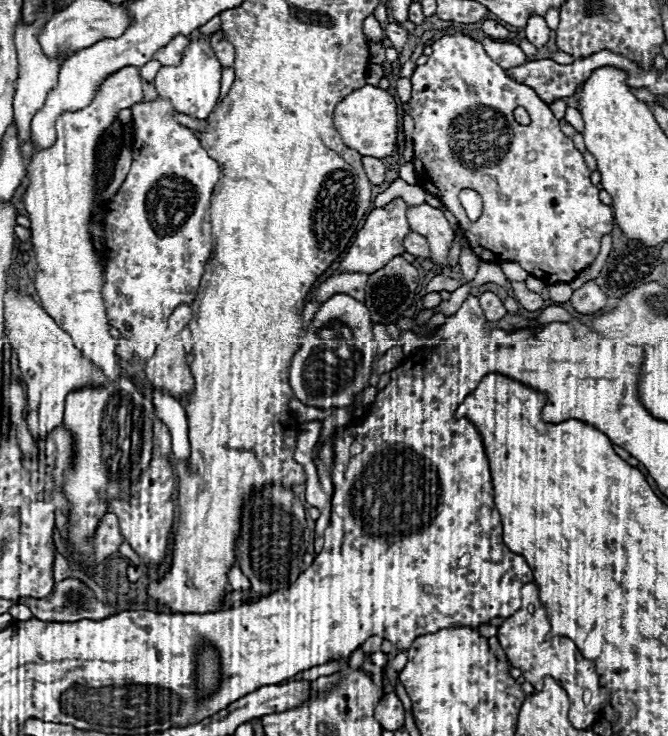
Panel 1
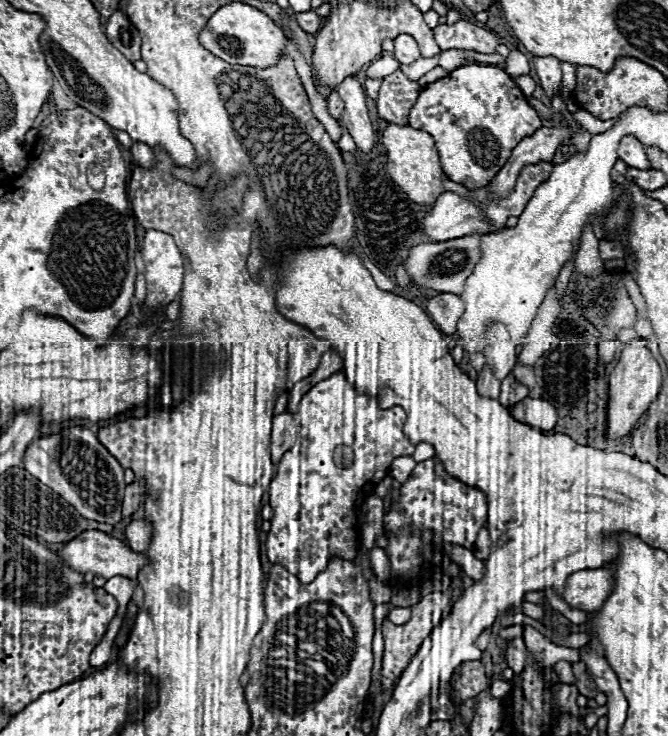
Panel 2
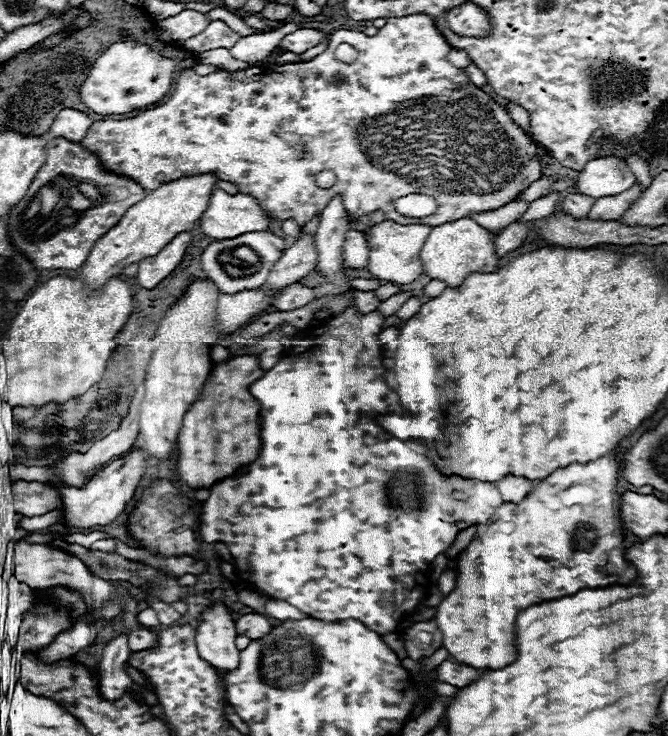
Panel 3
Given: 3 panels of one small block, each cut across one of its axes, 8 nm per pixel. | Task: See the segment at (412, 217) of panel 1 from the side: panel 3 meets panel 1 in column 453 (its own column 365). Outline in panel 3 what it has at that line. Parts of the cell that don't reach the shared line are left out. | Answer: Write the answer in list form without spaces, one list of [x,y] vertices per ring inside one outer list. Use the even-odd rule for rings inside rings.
[[[384,220],[368,230],[364,230],[364,238],[368,242],[370,248],[370,256],[368,256],[368,270],[386,282],[394,282],[394,284],[410,284],[412,280],[416,280],[422,274],[422,262],[420,262],[420,250],[426,242],[426,236],[430,234],[430,226],[422,226],[422,224],[398,224],[392,220]]]

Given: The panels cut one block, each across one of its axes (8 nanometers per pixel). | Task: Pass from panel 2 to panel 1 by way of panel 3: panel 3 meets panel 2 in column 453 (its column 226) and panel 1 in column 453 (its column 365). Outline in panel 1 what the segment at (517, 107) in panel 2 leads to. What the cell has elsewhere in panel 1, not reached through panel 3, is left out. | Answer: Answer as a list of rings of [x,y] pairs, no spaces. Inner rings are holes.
[[[446,34],[432,44],[432,50],[428,62],[418,66],[410,78],[410,116],[416,124],[412,162],[416,166],[418,184],[440,198],[440,202],[456,216],[470,248],[480,260],[492,264],[508,260],[518,262],[528,274],[546,284],[572,282],[596,260],[600,238],[610,234],[614,226],[612,208],[600,202],[600,190],[590,182],[590,168],[582,154],[574,148],[572,140],[562,134],[548,104],[542,102],[532,88],[508,78],[504,68],[484,52],[480,42],[464,34]],[[516,106],[528,110],[530,124],[522,126],[514,120],[512,112]],[[464,188],[476,190],[484,200],[482,216],[476,222],[462,216],[458,194]]]

